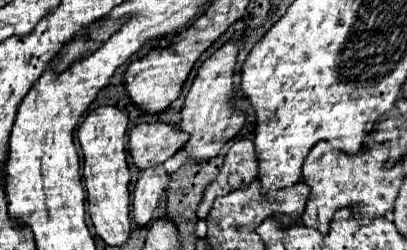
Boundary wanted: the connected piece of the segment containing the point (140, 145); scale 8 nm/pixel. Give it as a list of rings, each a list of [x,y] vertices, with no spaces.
[[[139,123],[129,133],[129,153],[137,169],[147,169],[165,163],[185,143],[187,133],[167,123]]]

